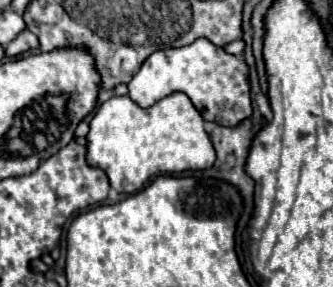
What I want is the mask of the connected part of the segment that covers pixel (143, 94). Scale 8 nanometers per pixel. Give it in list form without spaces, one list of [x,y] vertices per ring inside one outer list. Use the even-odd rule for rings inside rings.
[[[196,39],[196,43],[188,47],[152,53],[128,83],[128,95],[140,107],[152,107],[156,101],[168,97],[170,93],[182,91],[190,97],[190,101],[206,121],[236,125],[252,113],[250,83],[246,79],[246,73],[248,67],[240,57],[228,55],[222,47],[208,43],[208,39]]]

